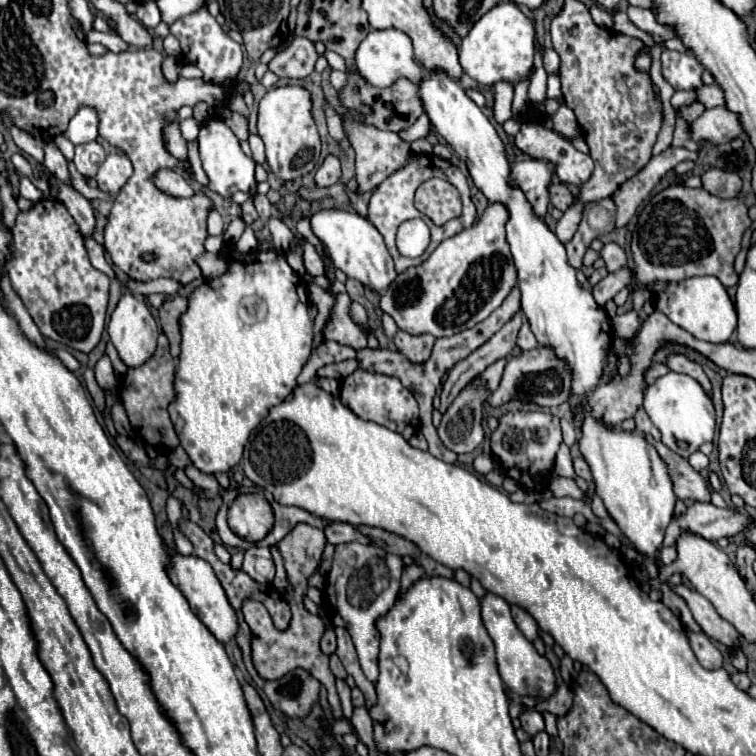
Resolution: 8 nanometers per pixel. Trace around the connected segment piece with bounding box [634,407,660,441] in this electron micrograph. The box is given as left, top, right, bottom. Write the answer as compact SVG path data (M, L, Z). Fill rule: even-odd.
M642 407L638 409L638 413L636 413L636 417L634 417L634 419L636 419L636 431L638 431L638 433L648 433L648 435L652 435L656 441L660 439L660 431L652 425L650 417L644 413L644 409L642 409Z

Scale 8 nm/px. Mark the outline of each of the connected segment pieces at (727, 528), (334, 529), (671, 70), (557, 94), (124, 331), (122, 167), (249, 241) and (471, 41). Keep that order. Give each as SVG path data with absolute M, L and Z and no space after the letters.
M692 503L688 511L670 521L664 537L664 545L674 545L676 537L684 531L692 531L708 541L720 537L734 537L752 523L750 517L736 509L718 509L712 503Z
M332 523L328 529L324 529L328 543L338 545L338 543L350 543L350 541L358 541L358 543L372 543L368 537L364 537L356 527L348 525L348 523Z
M668 49L662 51L662 75L674 89L686 89L688 91L688 89L702 87L702 79L700 79L702 71L704 71L704 67L692 55L680 53L680 51L668 51Z
M548 75L546 99L558 99L562 103L562 91L560 91L560 77L558 75Z
M126 291L116 309L110 315L110 323L108 323L108 335L110 341L114 343L114 347L120 353L120 359L128 365L128 367L136 367L136 365L144 365L144 361L148 361L148 357L152 357L152 353L156 351L156 337L158 337L158 325L146 305L146 301L142 297L132 295L130 291Z
M116 153L116 155L108 155L106 161L100 165L96 181L98 181L100 191L116 197L130 177L132 177L130 159L124 153Z
M247 226L241 238L235 243L235 249L241 253L250 253L257 250L258 244L251 226Z
M498 3L490 9L468 33L468 37L460 43L460 65L464 73L468 73L480 85L496 85L498 81L506 81L516 85L518 81L532 75L534 67L534 25L532 21L518 9L516 3Z

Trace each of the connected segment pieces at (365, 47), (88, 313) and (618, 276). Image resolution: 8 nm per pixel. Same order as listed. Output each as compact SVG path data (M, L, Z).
M372 29L368 33L368 37L356 49L354 61L356 61L356 71L372 87L390 87L400 77L406 77L412 83L420 83L420 79L424 75L424 69L420 69L420 65L416 65L416 61L414 61L410 37L406 33L402 33L402 31L398 31L398 29L384 29L384 31Z
M40 199L28 211L18 213L12 237L14 257L8 259L6 273L40 333L90 353L104 331L110 279L92 267L84 237L68 209L58 199Z
M622 267L622 269L618 269L616 273L608 273L608 275L592 289L592 293L594 293L598 305L604 305L608 299L612 299L620 289L624 289L626 285L630 285L632 279L634 279L634 273L632 273L632 269L628 269L628 267Z

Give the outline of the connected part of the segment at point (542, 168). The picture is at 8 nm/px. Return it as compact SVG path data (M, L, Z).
M524 159L514 163L512 167L512 177L516 177L516 185L520 185L532 201L536 213L540 217L546 215L550 197L548 197L548 187L552 183L552 175L556 171L556 165L546 159Z

